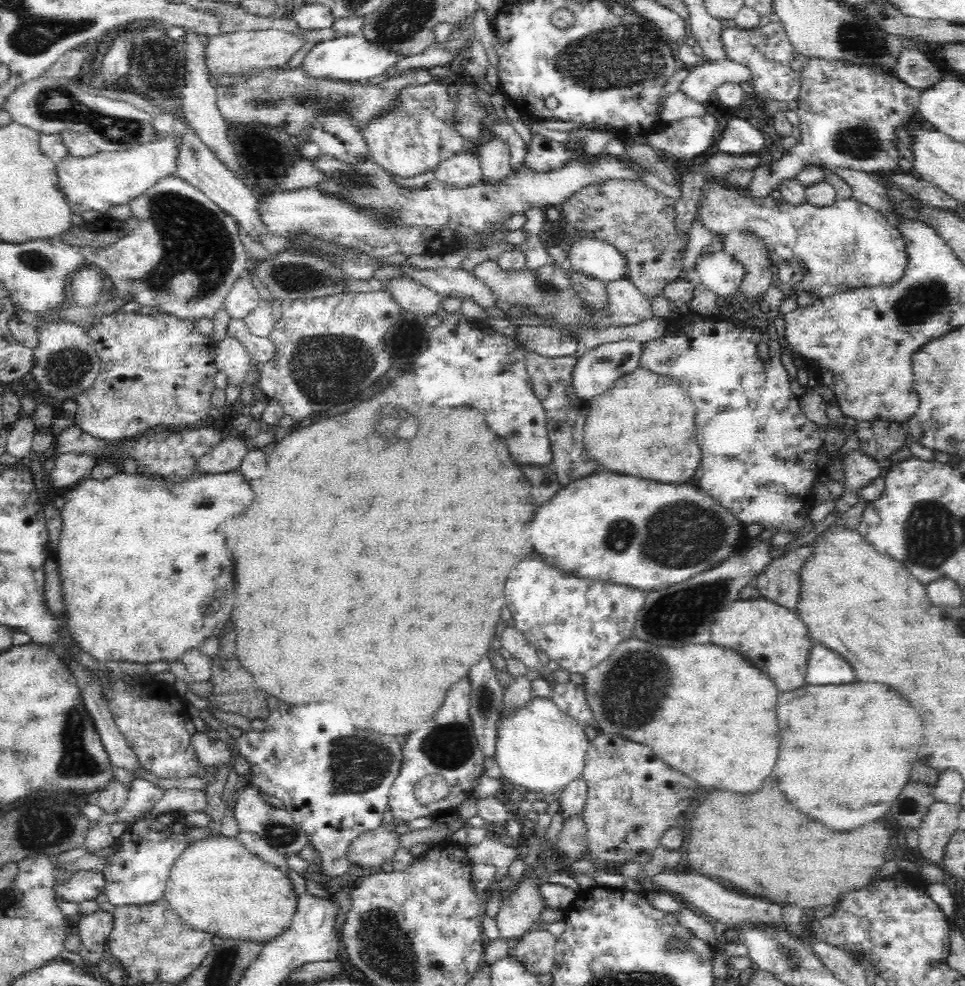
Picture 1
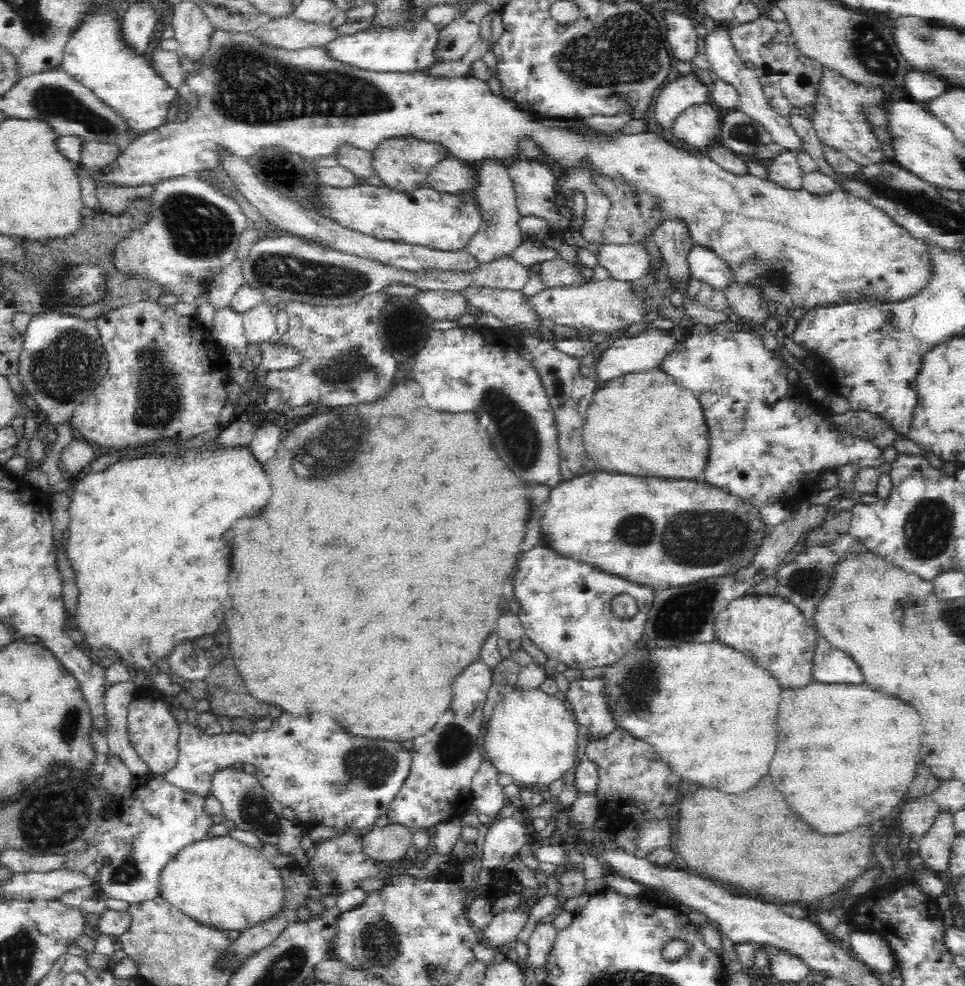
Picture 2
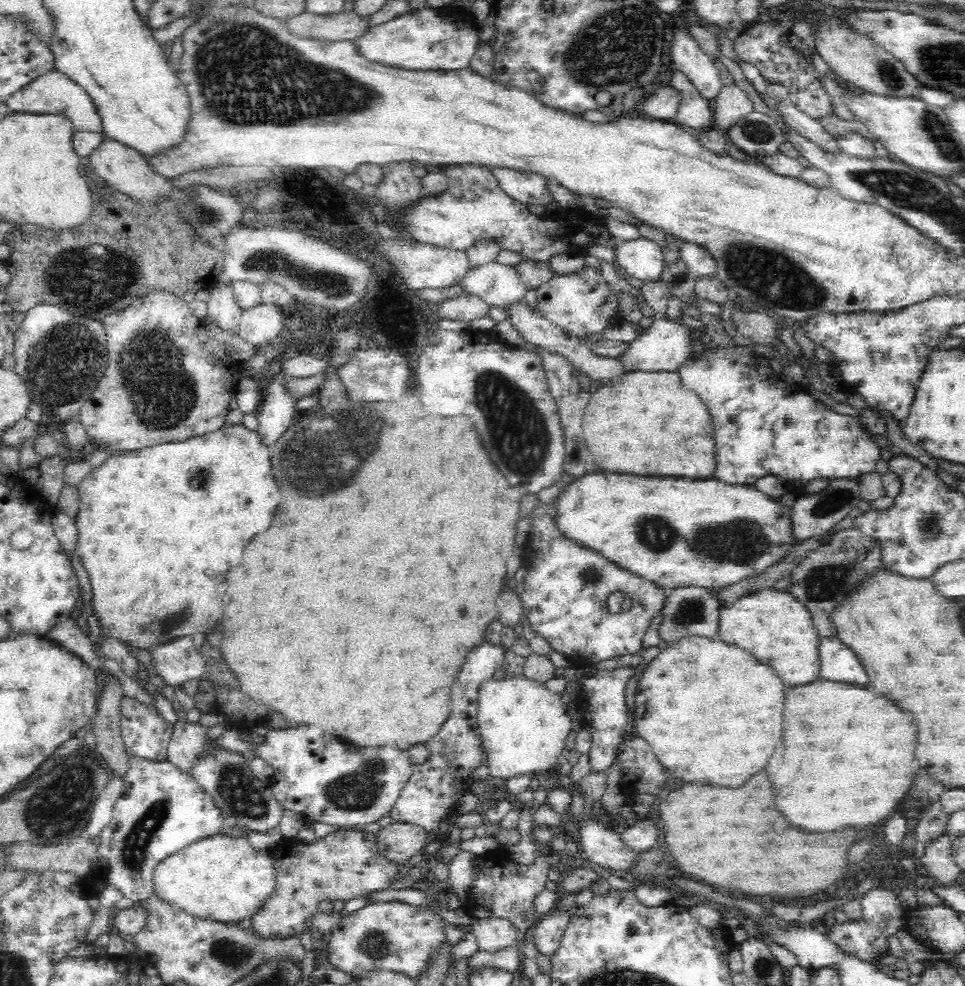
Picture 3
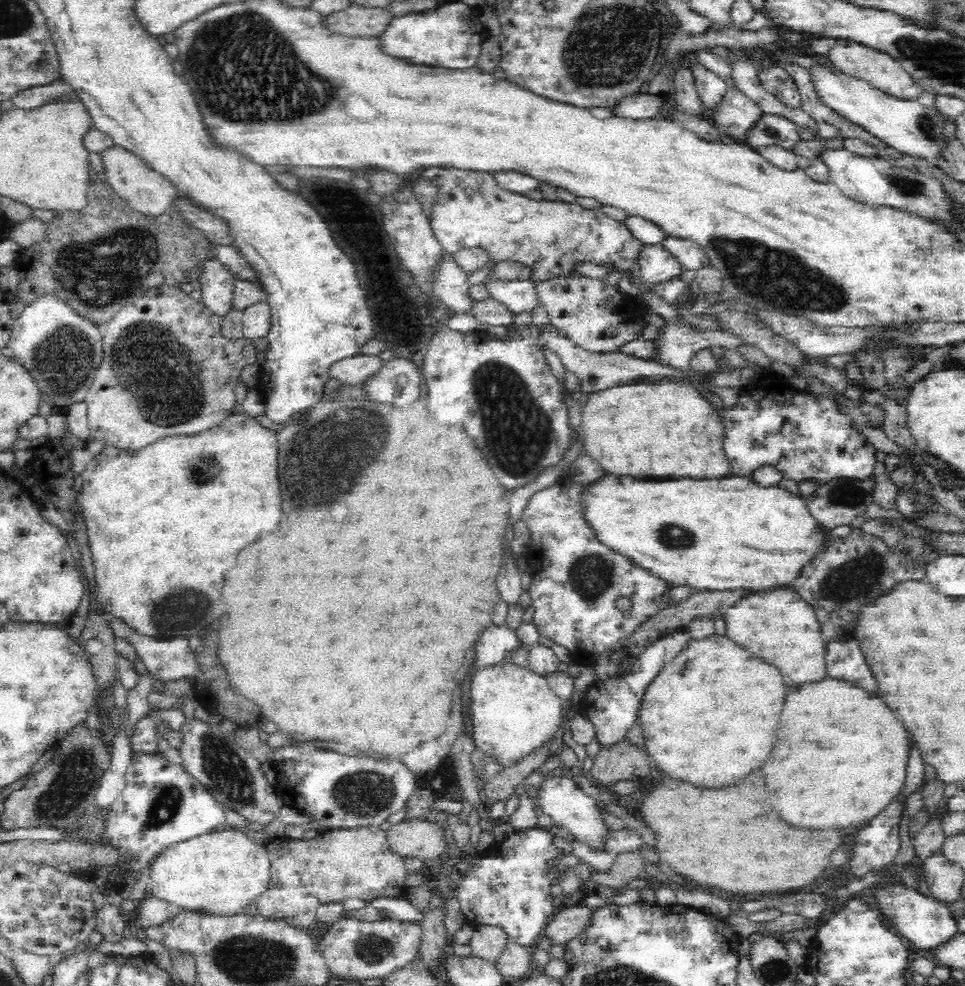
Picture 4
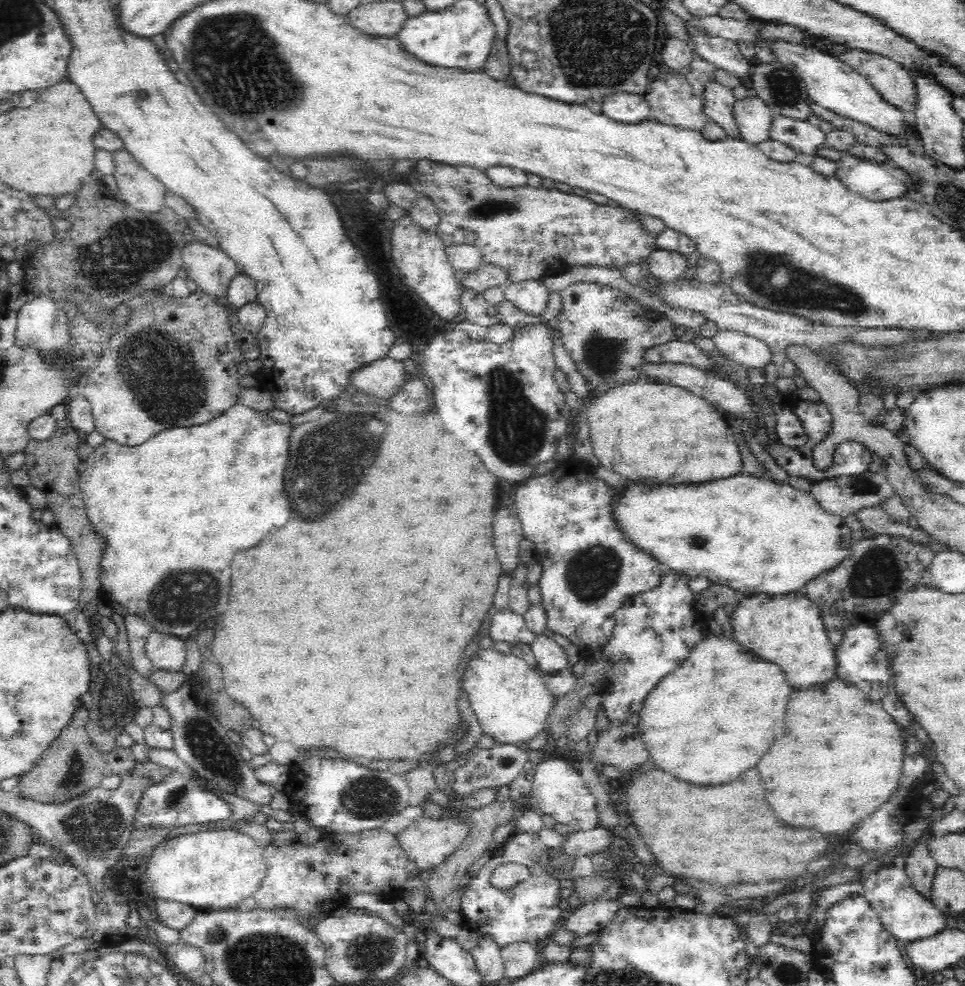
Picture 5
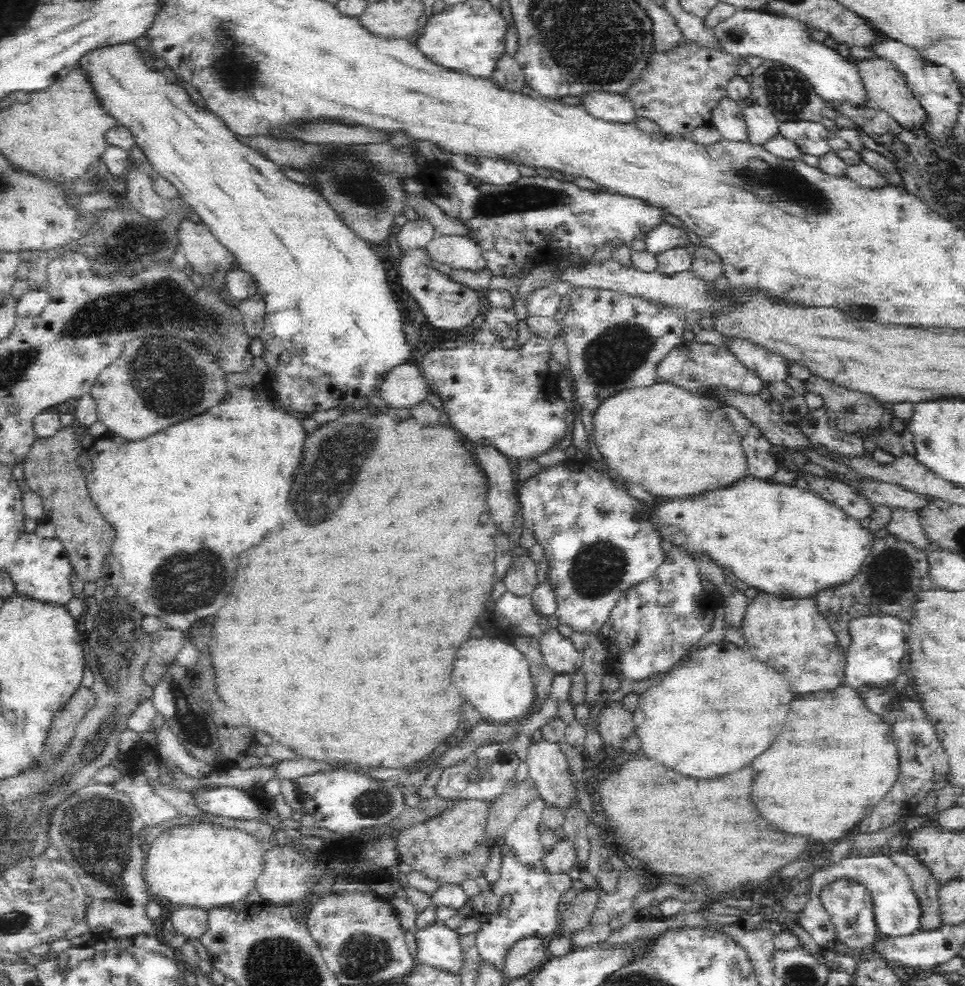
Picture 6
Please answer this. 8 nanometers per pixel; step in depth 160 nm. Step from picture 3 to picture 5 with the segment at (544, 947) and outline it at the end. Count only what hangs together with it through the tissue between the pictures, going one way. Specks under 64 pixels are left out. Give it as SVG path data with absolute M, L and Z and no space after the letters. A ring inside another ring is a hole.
M620 897L615 899L598 898L583 903L573 913L567 913L562 928L566 928L578 936L598 933L605 929L616 918L620 909L625 908Z

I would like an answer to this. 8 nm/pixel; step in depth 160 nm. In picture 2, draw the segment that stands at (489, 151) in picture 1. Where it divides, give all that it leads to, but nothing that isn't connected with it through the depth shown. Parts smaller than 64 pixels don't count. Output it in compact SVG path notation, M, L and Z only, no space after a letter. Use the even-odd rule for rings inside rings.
M493 159L483 161L478 169L478 181L480 184L474 192L476 200L480 203L480 211L484 215L484 224L472 236L465 249L478 260L478 265L482 265L509 256L517 246L522 244L523 240L518 227L521 214L517 209L515 192L507 167Z

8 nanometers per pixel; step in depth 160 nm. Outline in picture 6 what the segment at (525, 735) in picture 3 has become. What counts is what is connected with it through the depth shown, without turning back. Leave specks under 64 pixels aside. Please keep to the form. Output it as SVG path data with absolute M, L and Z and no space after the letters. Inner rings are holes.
M468 638L458 650L456 650L456 660L452 668L452 680L456 688L462 692L462 696L472 703L482 716L483 722L495 723L518 718L526 718L530 706L534 706L536 692L532 683L530 668L526 656L517 650L513 644L507 644L500 638Z

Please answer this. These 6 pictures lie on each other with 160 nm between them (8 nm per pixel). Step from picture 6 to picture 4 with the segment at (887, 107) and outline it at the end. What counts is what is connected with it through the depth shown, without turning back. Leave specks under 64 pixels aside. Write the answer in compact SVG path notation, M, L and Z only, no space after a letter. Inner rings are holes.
M836 41L830 46L828 58L832 66L840 69L843 74L864 79L870 85L893 95L894 98L917 101L924 92L923 88L914 82L914 79L903 70L903 66L895 58L860 43Z

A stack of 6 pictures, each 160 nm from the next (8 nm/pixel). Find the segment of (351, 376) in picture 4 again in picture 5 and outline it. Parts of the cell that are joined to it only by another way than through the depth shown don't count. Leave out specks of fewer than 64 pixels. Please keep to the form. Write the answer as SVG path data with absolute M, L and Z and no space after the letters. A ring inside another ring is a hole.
M386 357L356 370L352 374L352 385L366 395L388 401L404 388L408 376L404 362Z

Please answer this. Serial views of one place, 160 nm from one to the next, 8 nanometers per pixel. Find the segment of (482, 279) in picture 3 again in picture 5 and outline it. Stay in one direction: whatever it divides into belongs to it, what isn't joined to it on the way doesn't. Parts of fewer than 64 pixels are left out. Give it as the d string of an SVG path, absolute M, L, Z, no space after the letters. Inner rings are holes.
M523 281L505 286L505 299L529 315L539 315L548 308L549 293L546 281Z

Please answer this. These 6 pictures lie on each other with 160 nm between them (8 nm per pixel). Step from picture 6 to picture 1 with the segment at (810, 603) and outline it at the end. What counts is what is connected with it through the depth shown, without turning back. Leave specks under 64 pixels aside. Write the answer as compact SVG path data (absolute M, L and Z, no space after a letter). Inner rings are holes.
M745 596L731 602L724 607L724 610L716 613L711 626L711 642L725 649L735 650L744 658L748 658L752 662L752 666L764 670L776 682L780 692L788 692L788 690L805 685L810 646L812 645L809 641L808 627L793 609L782 606L772 599L766 597L751 599Z

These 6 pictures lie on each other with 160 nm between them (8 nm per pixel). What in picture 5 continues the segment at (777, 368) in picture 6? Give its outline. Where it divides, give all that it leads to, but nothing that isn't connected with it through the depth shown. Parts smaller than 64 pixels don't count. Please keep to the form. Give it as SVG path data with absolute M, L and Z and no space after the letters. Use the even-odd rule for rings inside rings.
M718 331L711 339L722 356L728 356L745 370L764 370L772 363L772 351L758 338L742 332Z

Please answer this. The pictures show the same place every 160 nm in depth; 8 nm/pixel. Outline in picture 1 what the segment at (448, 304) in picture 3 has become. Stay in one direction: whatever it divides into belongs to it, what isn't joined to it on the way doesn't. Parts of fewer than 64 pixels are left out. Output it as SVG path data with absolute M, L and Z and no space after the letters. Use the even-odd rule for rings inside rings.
M402 276L386 282L386 291L398 302L398 305L414 314L422 316L434 316L438 310L444 308L444 298L438 295L432 288Z

